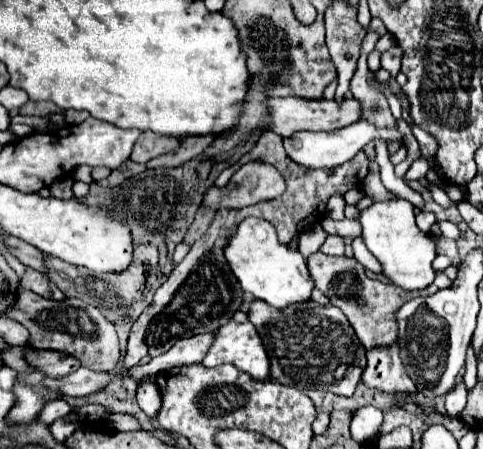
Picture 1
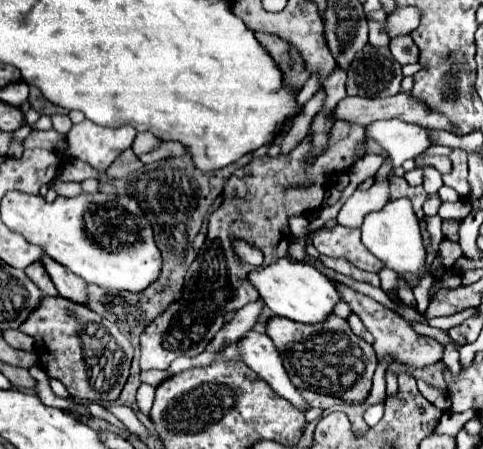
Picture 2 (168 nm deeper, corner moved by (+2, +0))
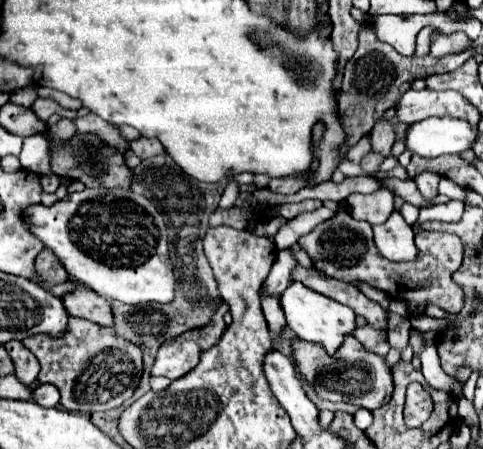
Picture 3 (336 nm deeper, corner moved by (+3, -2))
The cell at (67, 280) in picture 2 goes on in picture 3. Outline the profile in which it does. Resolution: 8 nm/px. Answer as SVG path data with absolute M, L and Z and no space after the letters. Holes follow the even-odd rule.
M82 284L72 296L66 296L62 302L70 316L84 318L84 320L90 320L100 326L114 326L114 314L112 314L110 302L104 300L102 296L94 294L92 290L88 290Z

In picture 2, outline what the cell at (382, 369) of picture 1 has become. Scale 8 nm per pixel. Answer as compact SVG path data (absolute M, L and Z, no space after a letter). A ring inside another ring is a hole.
M341 288L341 296L351 306L351 310L363 320L365 328L373 334L373 338L375 338L373 348L375 348L375 354L377 354L379 360L391 358L393 362L407 364L407 366L413 366L413 368L423 368L425 364L435 364L435 362L441 360L443 344L435 342L429 336L423 336L423 340L421 340L421 336L417 336L417 332L411 328L411 324L407 320L403 320L395 310L391 310L387 306L381 306L373 298L363 296L363 294L359 294L351 288Z

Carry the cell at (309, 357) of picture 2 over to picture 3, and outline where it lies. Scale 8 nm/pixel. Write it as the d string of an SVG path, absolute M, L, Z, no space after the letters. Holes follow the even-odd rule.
M348 336L344 344L338 348L336 354L326 354L324 348L318 344L308 344L302 340L296 340L292 344L294 358L298 362L298 370L302 372L304 380L314 386L316 394L330 402L350 402L358 404L366 410L376 410L382 404L388 404L388 398L392 398L392 372L386 366L384 358L372 352L366 352L364 346L354 338Z

